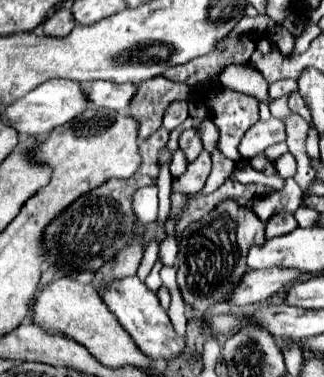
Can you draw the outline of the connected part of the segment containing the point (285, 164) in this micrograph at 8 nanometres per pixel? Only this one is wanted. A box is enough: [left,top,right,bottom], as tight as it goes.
[275,152,297,178]

